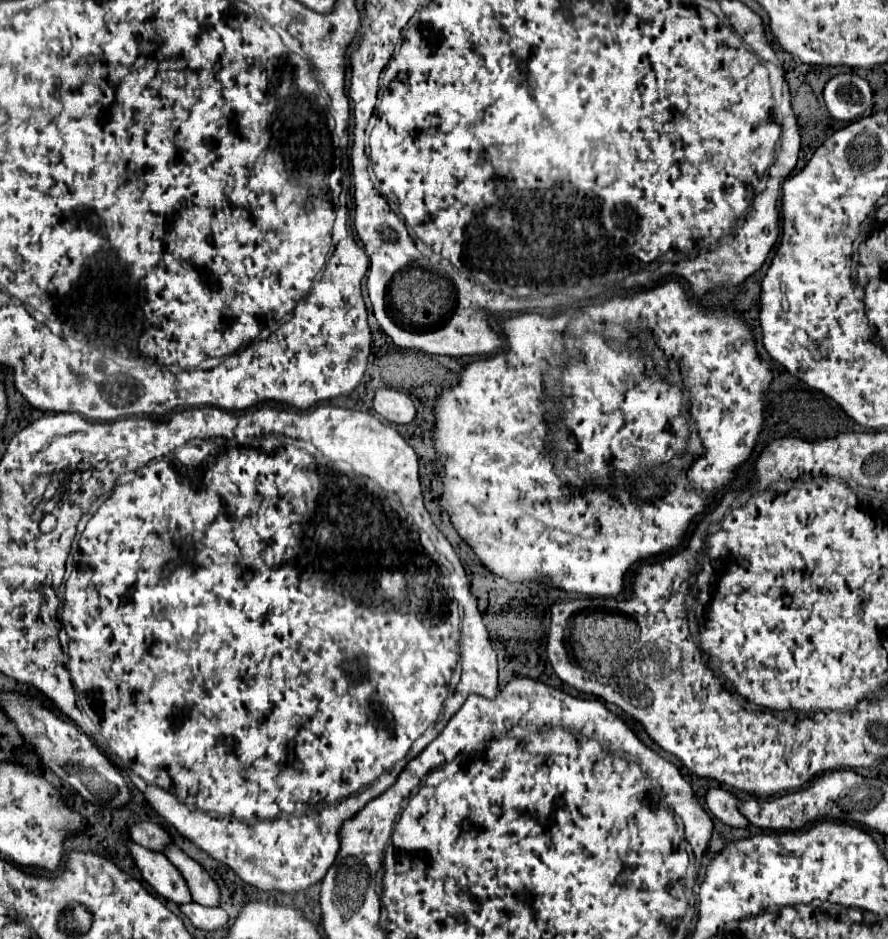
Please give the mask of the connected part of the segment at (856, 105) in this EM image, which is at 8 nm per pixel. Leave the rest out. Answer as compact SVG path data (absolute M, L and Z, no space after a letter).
M836 74L824 86L828 114L836 120L856 120L872 110L872 88L858 74Z

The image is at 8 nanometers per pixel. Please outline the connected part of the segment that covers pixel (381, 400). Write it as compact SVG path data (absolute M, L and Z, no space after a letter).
M380 388L374 396L374 410L390 424L410 424L416 418L414 402L398 390Z

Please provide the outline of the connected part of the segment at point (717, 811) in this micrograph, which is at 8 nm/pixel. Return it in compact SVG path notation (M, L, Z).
M712 788L708 790L706 794L706 804L708 804L708 810L718 818L722 820L724 824L728 826L734 826L734 828L746 828L750 822L746 820L746 816L742 816L740 812L740 798L734 796L732 792L724 790L724 788Z

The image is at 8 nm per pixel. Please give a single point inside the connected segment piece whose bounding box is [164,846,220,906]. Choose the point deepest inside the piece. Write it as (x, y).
(203, 889)

